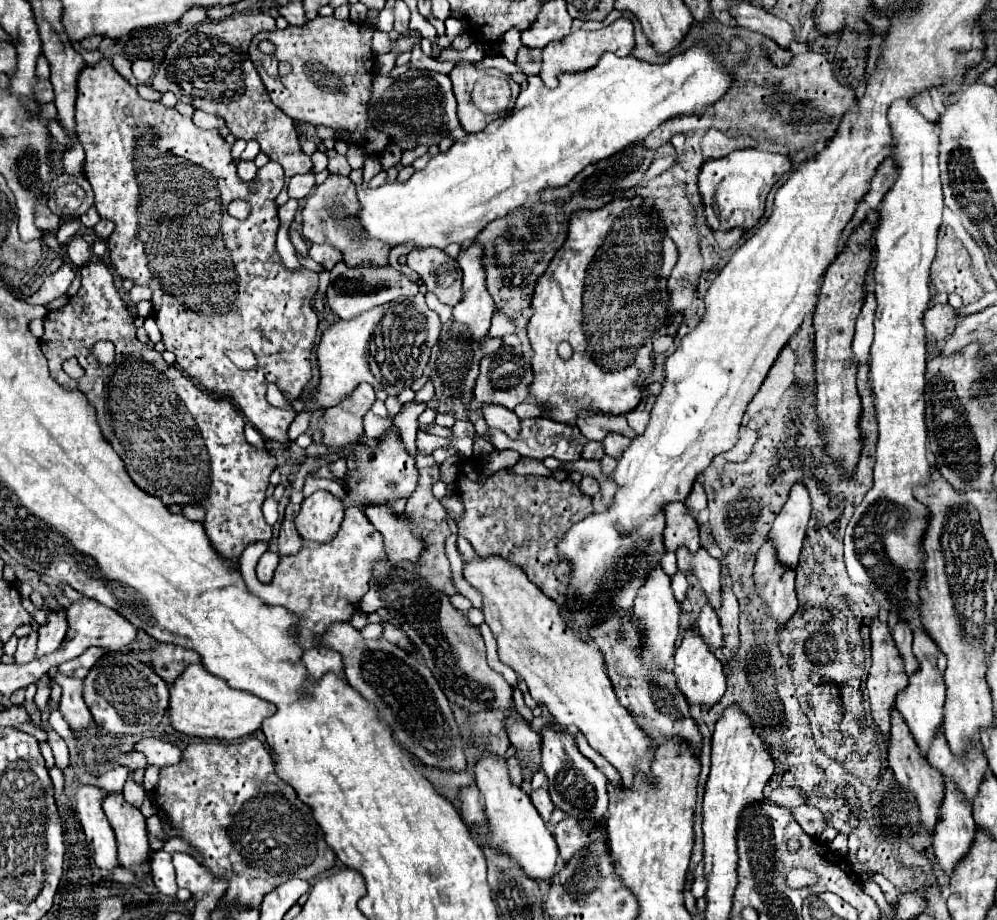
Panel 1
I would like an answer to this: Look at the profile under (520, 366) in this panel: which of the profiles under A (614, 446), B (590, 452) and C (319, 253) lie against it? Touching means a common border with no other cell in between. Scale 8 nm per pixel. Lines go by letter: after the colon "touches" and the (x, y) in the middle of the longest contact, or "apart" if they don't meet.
A: apart
B: apart
C: apart

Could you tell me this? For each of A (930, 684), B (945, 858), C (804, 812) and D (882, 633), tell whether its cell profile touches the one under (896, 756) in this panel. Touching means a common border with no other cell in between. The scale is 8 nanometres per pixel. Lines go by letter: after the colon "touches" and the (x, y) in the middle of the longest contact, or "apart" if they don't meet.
A: touches (910, 732)
B: touches (940, 808)
C: apart
D: touches (890, 727)

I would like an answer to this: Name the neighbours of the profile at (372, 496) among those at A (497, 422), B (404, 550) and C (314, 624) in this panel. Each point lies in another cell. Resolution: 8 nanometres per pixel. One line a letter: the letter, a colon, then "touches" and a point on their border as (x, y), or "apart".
A: apart
B: touches (377, 504)
C: touches (354, 505)

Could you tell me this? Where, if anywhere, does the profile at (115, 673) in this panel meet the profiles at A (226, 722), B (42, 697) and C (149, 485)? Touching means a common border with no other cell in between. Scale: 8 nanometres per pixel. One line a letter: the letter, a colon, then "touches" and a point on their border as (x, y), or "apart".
A: touches (169, 699)
B: apart
C: apart

